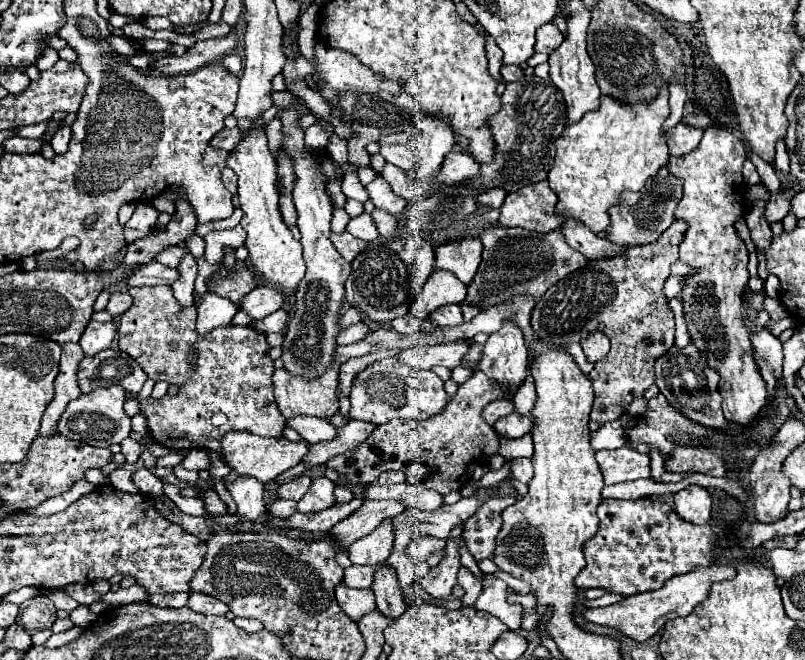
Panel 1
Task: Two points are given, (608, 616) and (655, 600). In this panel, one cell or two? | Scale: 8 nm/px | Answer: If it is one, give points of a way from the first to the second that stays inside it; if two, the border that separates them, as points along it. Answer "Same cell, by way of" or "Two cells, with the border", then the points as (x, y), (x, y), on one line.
Same cell, by way of (628, 611), (639, 615)

